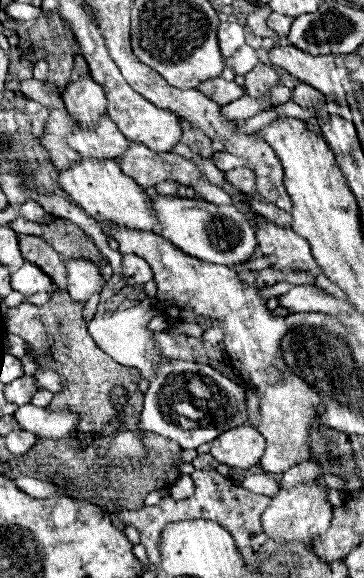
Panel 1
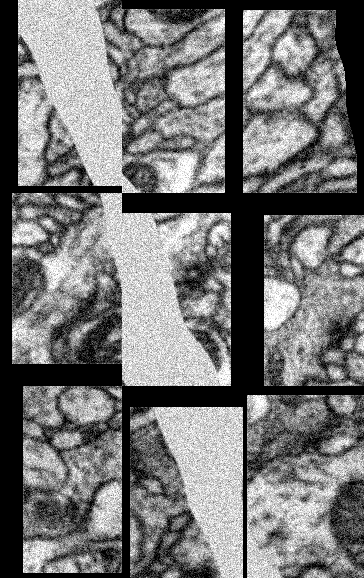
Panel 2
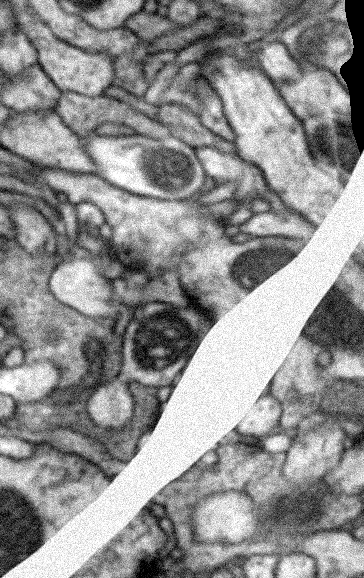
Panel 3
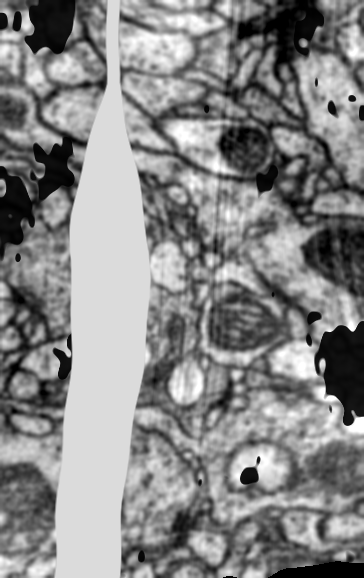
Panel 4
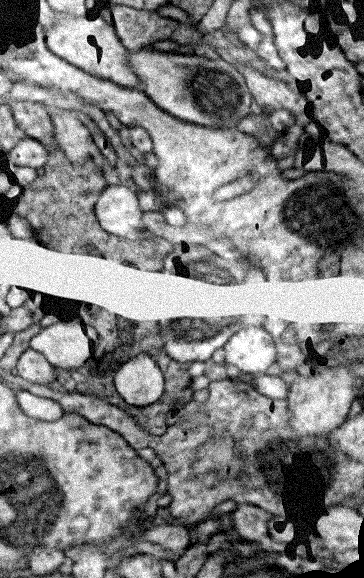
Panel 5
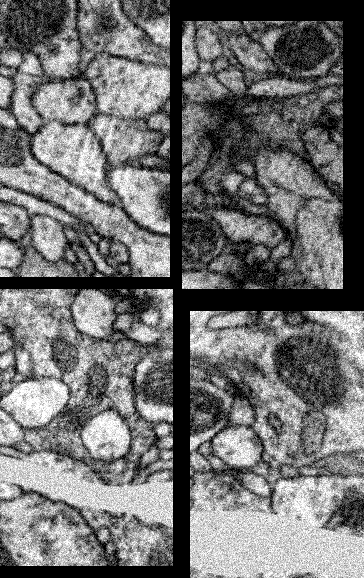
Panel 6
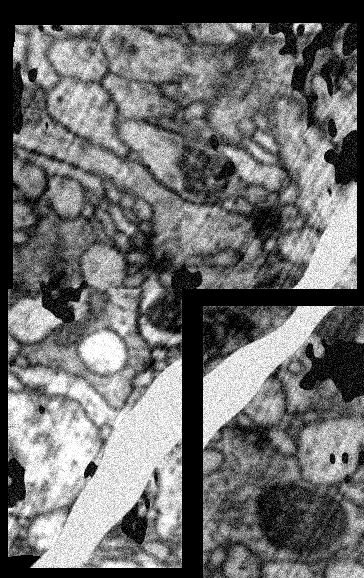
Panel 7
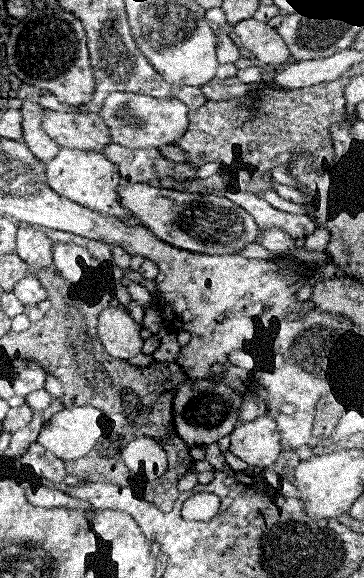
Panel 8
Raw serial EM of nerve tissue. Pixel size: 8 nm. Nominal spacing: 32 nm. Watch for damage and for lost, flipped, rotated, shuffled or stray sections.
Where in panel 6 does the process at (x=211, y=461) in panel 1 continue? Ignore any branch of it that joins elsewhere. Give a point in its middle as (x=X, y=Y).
(x=200, y=464)

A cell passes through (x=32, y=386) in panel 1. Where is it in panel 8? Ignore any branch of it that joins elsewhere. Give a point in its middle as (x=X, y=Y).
(x=19, y=418)

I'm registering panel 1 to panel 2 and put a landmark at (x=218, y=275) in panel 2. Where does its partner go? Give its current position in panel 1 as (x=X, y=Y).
(x=146, y=312)

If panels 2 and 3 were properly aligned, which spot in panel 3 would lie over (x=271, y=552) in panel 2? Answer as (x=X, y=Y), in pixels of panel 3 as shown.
(x=120, y=574)

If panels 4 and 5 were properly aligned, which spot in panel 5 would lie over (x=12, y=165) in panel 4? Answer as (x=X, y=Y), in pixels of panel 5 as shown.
(x=29, y=97)

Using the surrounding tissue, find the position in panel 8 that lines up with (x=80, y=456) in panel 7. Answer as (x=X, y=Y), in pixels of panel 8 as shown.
(x=130, y=563)

